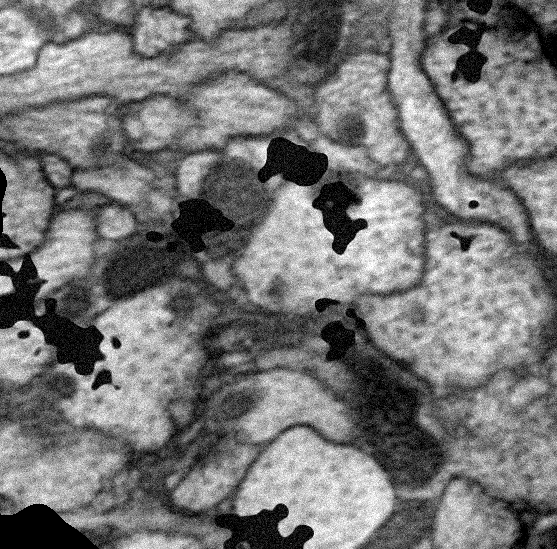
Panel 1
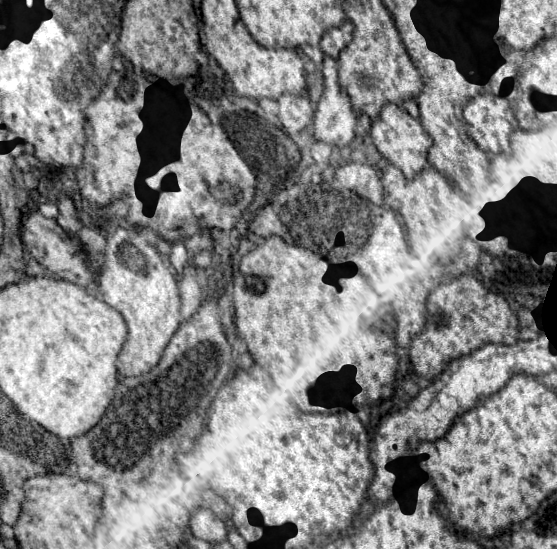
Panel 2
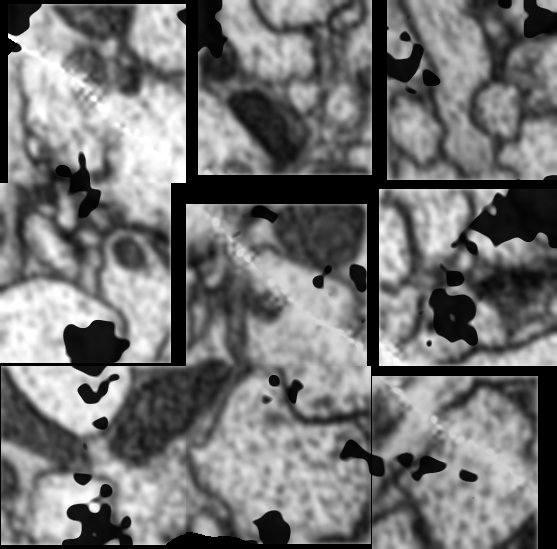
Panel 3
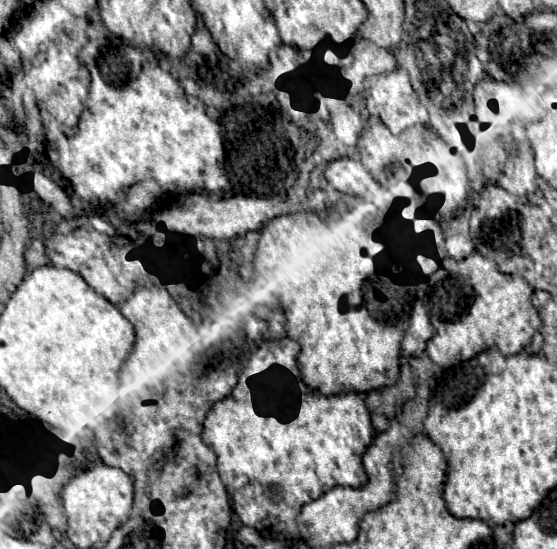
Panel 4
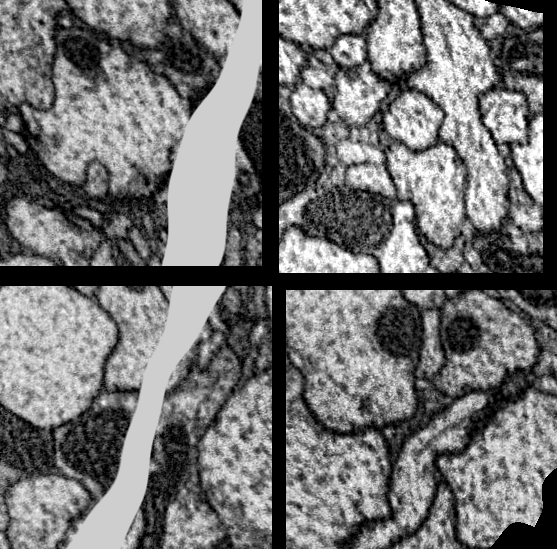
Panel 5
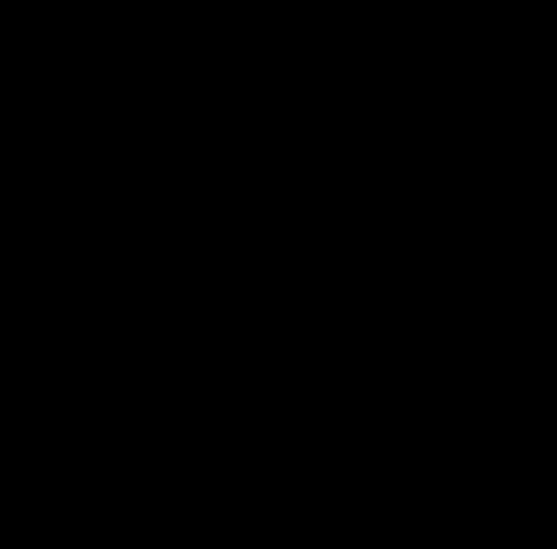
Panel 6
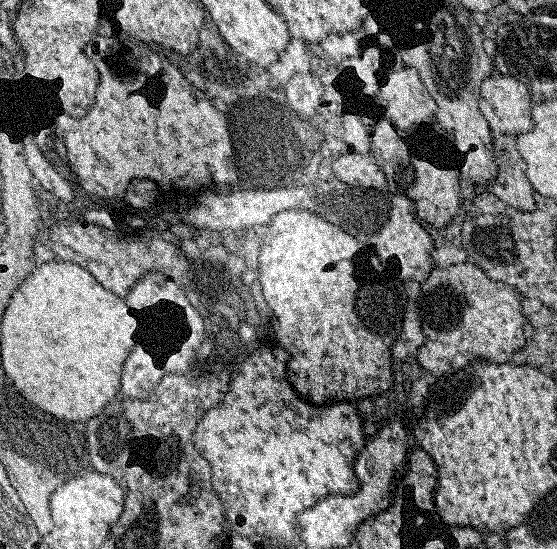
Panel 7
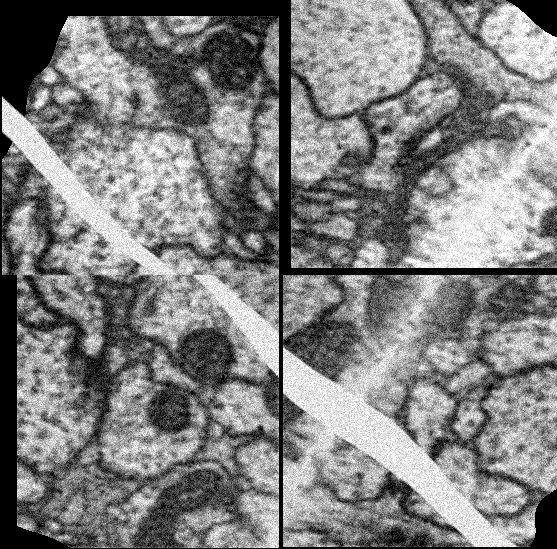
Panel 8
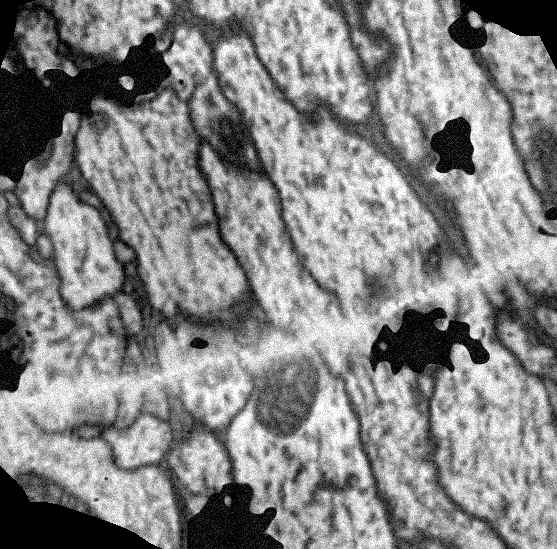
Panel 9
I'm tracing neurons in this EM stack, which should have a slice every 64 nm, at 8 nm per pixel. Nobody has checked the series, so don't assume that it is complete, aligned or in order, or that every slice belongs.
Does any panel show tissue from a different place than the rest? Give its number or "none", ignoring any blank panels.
9

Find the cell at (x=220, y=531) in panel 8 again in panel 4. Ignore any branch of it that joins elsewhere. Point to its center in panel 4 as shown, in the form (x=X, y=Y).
(x=511, y=164)

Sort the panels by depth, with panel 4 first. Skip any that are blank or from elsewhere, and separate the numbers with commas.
4, 7, 8, 5, 1, 2, 3

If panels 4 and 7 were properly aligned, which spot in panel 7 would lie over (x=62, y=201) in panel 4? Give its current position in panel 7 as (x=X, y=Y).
(x=70, y=194)

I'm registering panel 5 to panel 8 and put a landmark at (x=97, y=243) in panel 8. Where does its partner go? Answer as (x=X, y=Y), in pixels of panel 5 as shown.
(x=342, y=477)

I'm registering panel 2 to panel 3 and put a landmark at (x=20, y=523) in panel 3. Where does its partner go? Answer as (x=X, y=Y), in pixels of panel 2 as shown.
(x=5, y=525)

